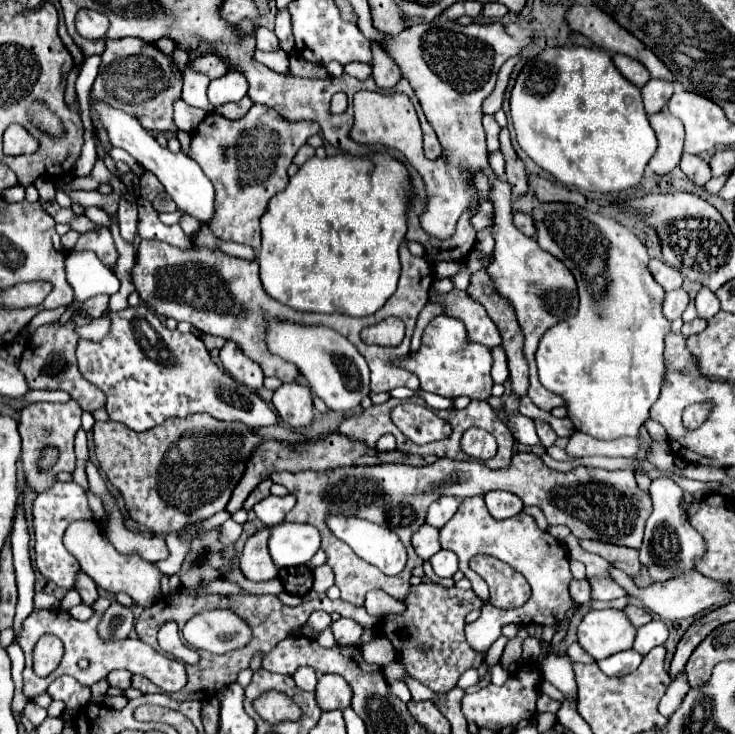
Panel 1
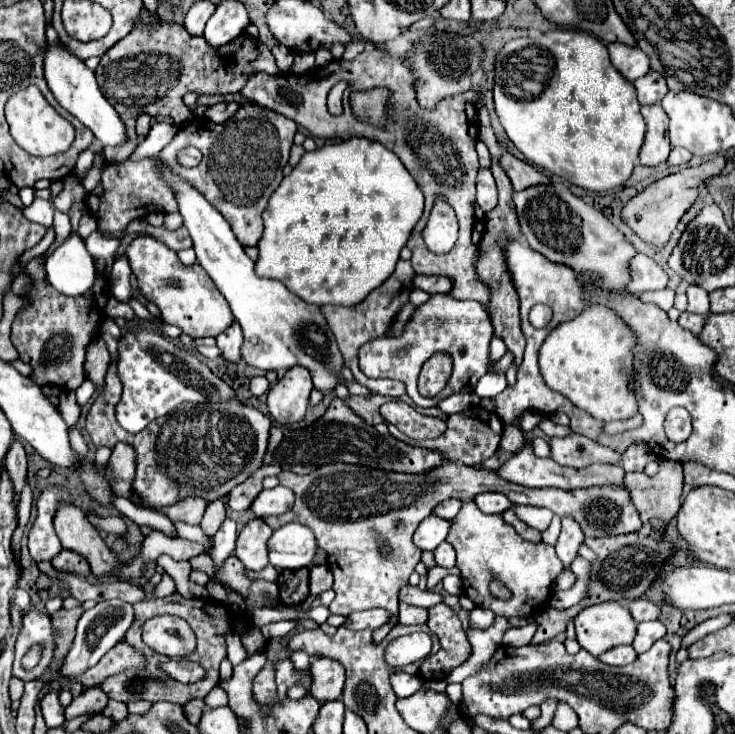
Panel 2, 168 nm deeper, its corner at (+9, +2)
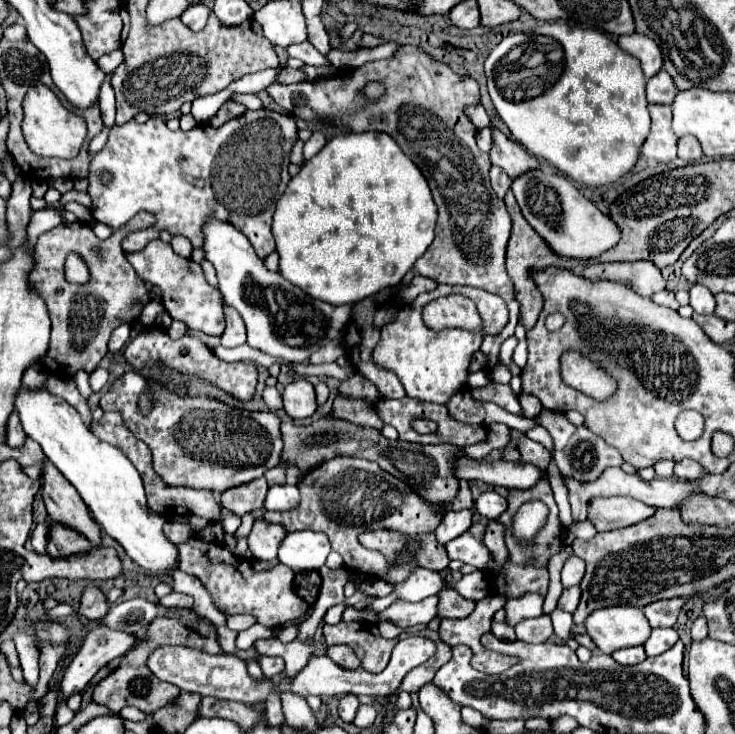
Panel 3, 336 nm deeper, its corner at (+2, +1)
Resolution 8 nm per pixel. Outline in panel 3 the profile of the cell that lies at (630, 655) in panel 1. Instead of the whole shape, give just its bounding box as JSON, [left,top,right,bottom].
[612,645,646,665]

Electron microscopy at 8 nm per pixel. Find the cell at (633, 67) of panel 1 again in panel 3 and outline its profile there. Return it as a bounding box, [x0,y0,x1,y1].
[618,31,662,77]

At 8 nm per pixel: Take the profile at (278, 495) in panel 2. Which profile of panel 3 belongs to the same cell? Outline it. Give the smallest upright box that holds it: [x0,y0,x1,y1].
[264,483,300,511]

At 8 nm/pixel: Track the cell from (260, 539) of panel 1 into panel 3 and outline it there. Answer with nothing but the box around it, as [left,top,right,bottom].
[248,519,288,561]

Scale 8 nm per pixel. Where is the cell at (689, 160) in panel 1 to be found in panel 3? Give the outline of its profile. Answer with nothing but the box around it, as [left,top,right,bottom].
[678,135,702,163]

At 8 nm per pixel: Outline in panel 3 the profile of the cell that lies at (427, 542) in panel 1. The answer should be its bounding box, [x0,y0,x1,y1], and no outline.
[436,509,472,545]

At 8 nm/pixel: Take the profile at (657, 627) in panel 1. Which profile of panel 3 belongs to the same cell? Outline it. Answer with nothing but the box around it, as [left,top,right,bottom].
[644,629,678,657]

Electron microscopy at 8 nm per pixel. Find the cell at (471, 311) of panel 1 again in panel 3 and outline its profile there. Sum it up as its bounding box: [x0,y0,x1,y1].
[490,363,512,384]

